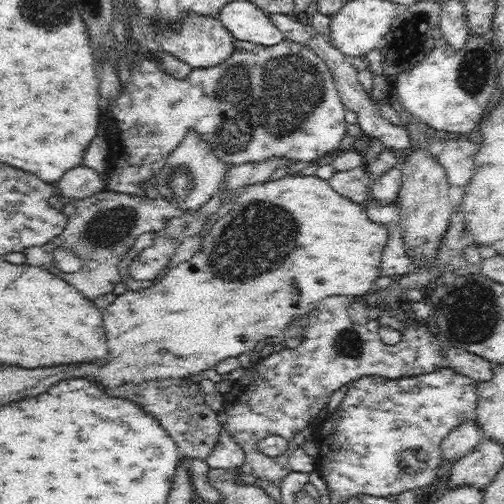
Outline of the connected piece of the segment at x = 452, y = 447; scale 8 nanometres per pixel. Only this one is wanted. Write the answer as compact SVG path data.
M469 420L455 427L450 434L441 442L442 457L446 460L460 460L469 454L478 443L484 439L483 432L475 420Z

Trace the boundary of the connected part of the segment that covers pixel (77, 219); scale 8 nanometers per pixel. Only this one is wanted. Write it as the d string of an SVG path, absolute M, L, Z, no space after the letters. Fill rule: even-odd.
M106 188L103 192L92 194L89 198L70 200L76 207L76 212L67 217L67 224L60 237L45 245L28 248L24 254L26 263L46 269L48 272L60 277L68 284L74 285L85 297L90 300L102 296L114 290L114 286L121 282L118 273L120 258L128 253L137 242L137 239L145 233L154 233L164 240L164 246L168 248L168 258L176 253L178 241L166 237L166 223L172 218L178 218L182 214L192 214L200 209L180 211L176 204L166 201L164 198L152 200L152 198L132 197L132 194L116 193ZM57 247L66 247L81 258L81 268L76 272L62 272L54 264L54 252Z

